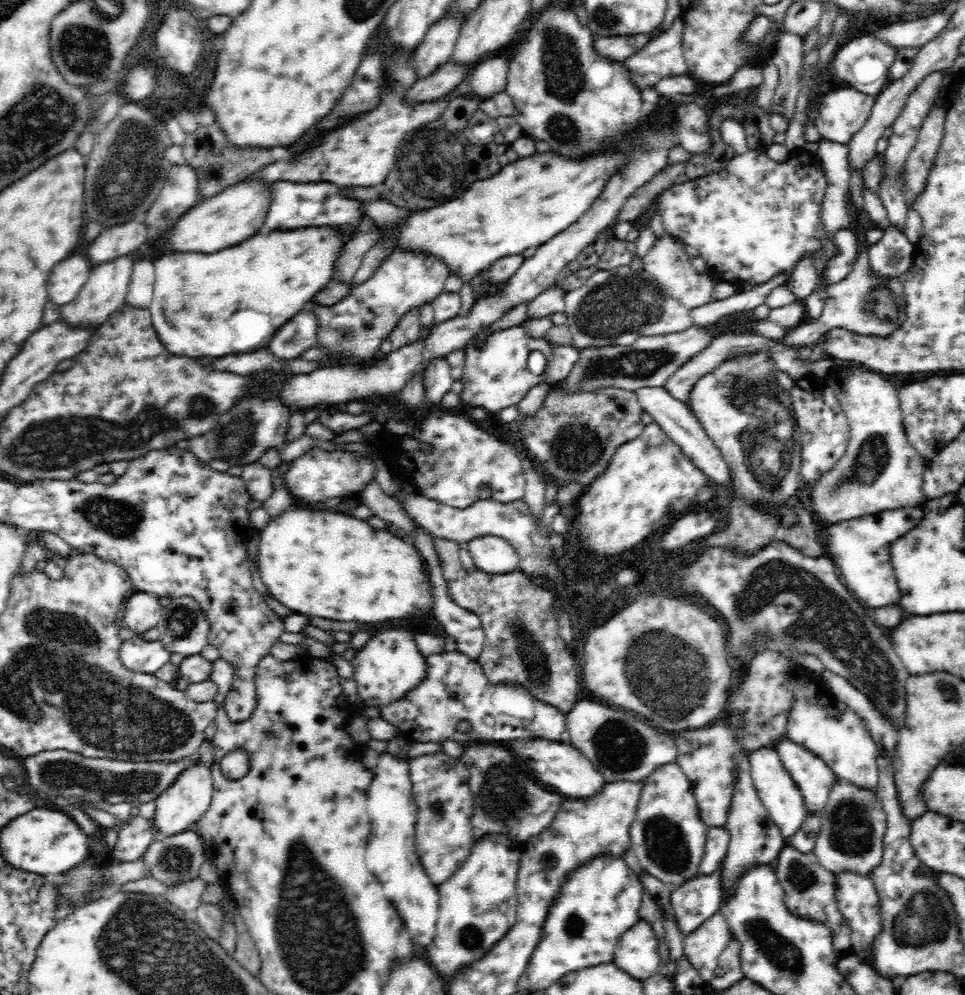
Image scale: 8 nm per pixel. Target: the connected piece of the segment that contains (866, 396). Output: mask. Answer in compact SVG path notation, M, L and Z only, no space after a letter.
M845 364L823 380L824 384L834 391L838 405L846 415L850 428L848 446L841 460L834 464L832 470L823 472L812 482L812 488L808 494L810 506L812 506L811 512L826 522L837 523L886 510L916 508L924 505L928 500L923 483L929 460L924 459L908 441L897 395L898 386L892 386L890 382L882 380L882 376L878 372L870 372L861 367Z

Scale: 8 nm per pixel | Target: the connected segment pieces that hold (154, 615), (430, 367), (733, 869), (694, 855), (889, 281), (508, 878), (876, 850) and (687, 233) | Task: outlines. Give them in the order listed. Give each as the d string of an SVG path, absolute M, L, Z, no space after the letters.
M134 592L125 600L124 619L128 629L141 634L157 626L162 618L162 604L156 595Z
M438 355L428 361L424 372L424 388L426 391L426 402L433 408L438 408L443 394L450 390L454 382L450 375L450 364L444 355Z
M740 749L733 756L733 795L729 806L725 829L729 832L729 843L724 858L724 894L733 885L735 878L746 865L763 865L777 861L780 852L788 845L778 825L771 820L766 807L762 804L758 791L751 779L749 754Z
M678 763L660 766L644 779L638 810L629 828L630 848L644 871L668 884L682 885L697 877L708 827L699 817L690 781Z
M858 255L854 270L838 282L830 283L825 288L825 303L822 316L818 320L806 320L797 327L790 329L775 344L794 349L796 346L813 346L822 333L830 329L846 329L862 336L881 336L886 338L906 321L905 292L906 273L900 276L878 277L870 268L869 255Z
M487 834L474 844L466 862L446 882L437 885L439 890L439 914L436 922L434 942L426 946L430 964L436 971L444 972L446 978L458 972L462 967L481 959L511 930L517 922L517 872L520 866L522 847L510 836Z
M836 779L821 810L820 828L812 852L820 864L833 873L871 873L882 860L883 836L887 827L882 799L874 789Z
M724 120L720 131L726 144L735 149L728 166L720 174L670 186L656 198L655 206L662 213L665 233L682 239L688 246L694 246L709 270L722 281L758 286L782 274L789 279L802 258L814 261L816 256L824 256L822 248L828 238L822 219L822 202L828 190L826 171L817 157L804 146L789 150L784 162L774 161L765 152L748 148L742 125L736 120Z

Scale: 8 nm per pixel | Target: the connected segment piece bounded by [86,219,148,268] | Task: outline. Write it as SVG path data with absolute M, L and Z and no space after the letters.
M138 219L121 226L103 229L94 242L87 246L86 256L88 256L89 265L92 268L100 266L104 262L110 262L138 250L140 244L147 241L147 233L146 224Z

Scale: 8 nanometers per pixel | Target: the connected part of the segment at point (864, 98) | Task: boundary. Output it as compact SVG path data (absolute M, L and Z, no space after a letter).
M832 86L832 92L826 88L819 100L818 116L812 123L818 129L821 138L832 142L848 143L870 116L876 96L869 96L848 87L834 90Z

